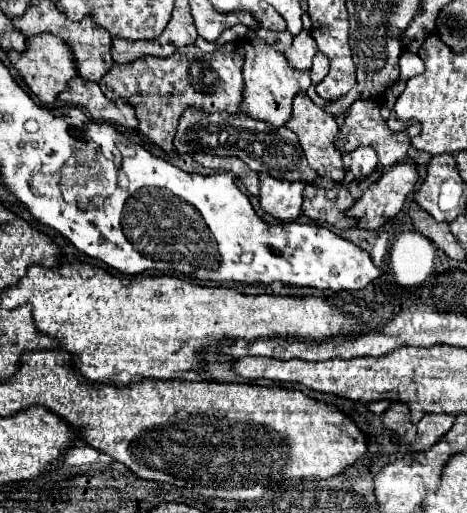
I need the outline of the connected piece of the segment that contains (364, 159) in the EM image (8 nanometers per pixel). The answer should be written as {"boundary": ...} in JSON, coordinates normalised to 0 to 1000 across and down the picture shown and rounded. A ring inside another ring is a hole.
{"boundary":[[[769,287],[752,298],[752,322],[747,333],[760,341],[760,353],[777,353],[782,345],[790,345],[803,329],[812,326],[807,318],[807,302],[799,287]]]}

